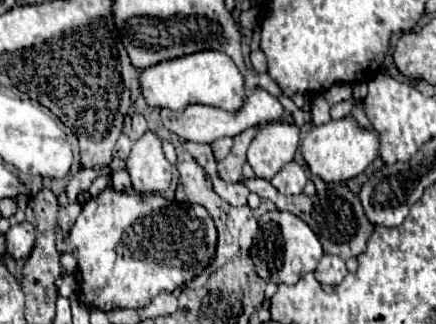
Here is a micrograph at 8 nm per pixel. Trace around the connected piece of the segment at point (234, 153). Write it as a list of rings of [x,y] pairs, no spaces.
[[[247,129],[247,131],[243,131],[241,135],[235,137],[235,143],[233,143],[231,153],[219,163],[219,175],[225,181],[237,183],[237,181],[243,179],[241,167],[245,163],[245,153],[247,153],[247,147],[249,147],[251,139],[255,137],[255,133],[257,133],[257,129]]]

